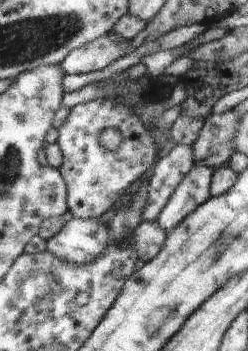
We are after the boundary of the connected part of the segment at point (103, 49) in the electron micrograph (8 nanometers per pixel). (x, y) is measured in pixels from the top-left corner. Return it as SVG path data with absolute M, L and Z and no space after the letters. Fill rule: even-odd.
M109 32L93 42L73 49L60 62L60 69L65 75L80 75L100 71L116 58L123 56L129 42L119 35Z

